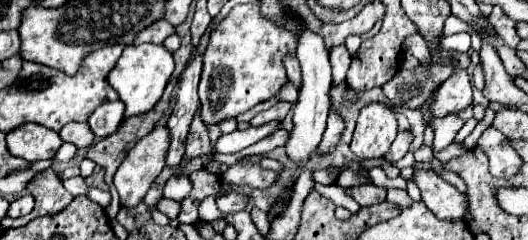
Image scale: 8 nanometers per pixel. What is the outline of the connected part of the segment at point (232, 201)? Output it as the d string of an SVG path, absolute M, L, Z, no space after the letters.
M232 192L228 196L216 196L216 204L222 212L222 216L226 214L234 214L234 212L240 212L246 208L246 202L248 202L248 196L242 194L242 192Z

